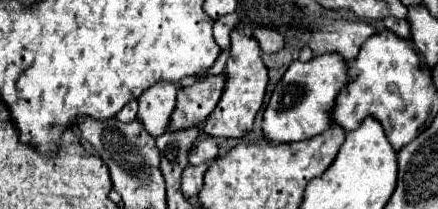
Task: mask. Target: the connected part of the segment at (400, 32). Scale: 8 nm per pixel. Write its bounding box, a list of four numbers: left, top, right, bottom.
[383,18,411,38]

